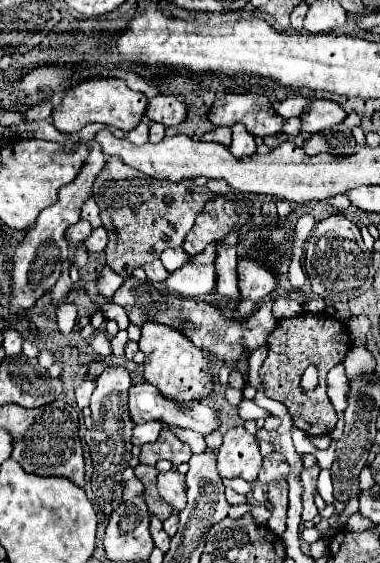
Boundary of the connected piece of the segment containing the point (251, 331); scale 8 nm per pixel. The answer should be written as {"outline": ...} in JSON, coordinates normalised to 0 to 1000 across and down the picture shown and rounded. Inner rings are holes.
{"outline":[[[337,494],[295,526],[295,533],[332,551],[337,568],[347,575],[374,579],[389,568],[411,568],[447,583],[468,583],[474,590],[484,590],[484,597],[495,597],[495,604],[511,615],[547,622],[553,629],[574,632],[589,647],[611,647],[616,654],[621,654],[632,632],[642,629],[642,618],[653,625],[668,625],[679,615],[700,615],[705,593],[726,579],[726,565],[716,561],[716,540],[721,540],[716,533],[700,533],[689,540],[689,547],[679,547],[653,568],[621,568],[621,565],[589,561],[568,540],[547,540],[547,536],[511,533],[511,529],[474,529],[474,526],[463,526],[458,536],[442,536],[447,526],[437,526],[432,519],[363,515],[363,508],[368,508],[368,501],[358,494]]]}

